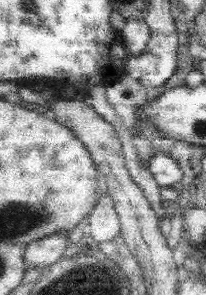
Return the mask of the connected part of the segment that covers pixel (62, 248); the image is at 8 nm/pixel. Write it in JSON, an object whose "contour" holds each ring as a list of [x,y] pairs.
{"contour":[[[69,232],[52,234],[27,246],[26,259],[31,267],[45,268],[55,264],[70,247]]]}

